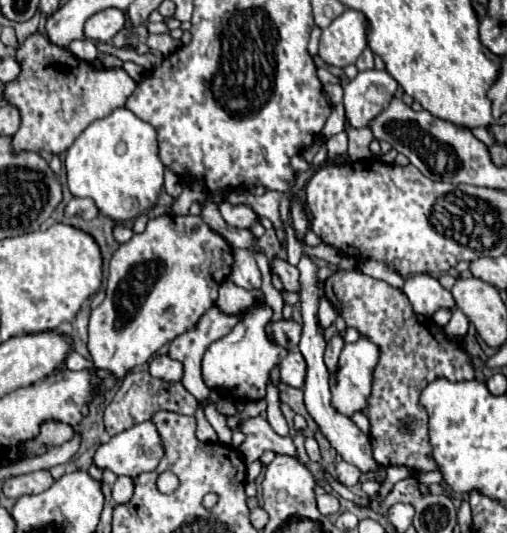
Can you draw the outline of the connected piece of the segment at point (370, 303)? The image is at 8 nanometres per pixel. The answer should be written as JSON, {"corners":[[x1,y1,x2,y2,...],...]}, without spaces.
{"corners":[[358,269,338,271,324,283,326,299,344,317,348,327,354,327,380,349,378,365,372,373,372,393,368,397,364,415,370,421,370,443,378,465,408,467,414,471,438,471,428,437,428,413,420,405,420,395,426,385,444,377,448,381,472,381,476,369,472,355,448,337,432,319,414,313,402,289,390,287,386,281,364,275]]}

